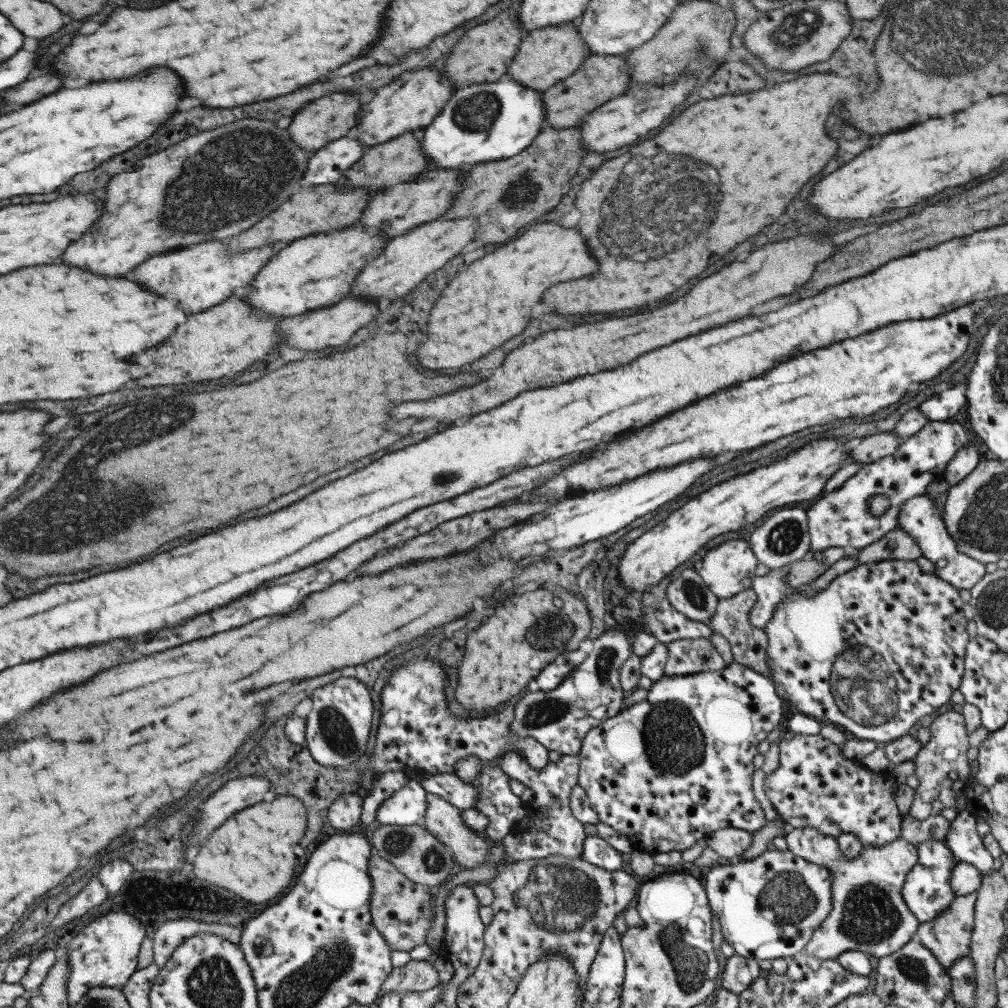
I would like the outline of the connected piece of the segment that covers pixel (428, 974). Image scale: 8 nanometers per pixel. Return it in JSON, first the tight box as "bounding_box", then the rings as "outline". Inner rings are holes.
{"bounding_box":[381,959,437,994],"outline":[[[410,959],[405,965],[392,968],[381,984],[381,994],[393,990],[401,994],[411,991],[424,991],[437,983],[437,972],[432,964],[424,960]]]}

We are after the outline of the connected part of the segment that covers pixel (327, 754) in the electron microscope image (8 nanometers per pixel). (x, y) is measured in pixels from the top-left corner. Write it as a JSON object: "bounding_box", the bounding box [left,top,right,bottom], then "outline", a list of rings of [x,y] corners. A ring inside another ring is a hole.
{"bounding_box":[304,678,374,767],"outline":[[[337,678],[331,684],[315,688],[310,699],[311,710],[304,719],[304,741],[305,748],[308,748],[308,753],[314,762],[318,765],[338,767],[347,766],[347,764],[359,760],[365,754],[371,715],[374,713],[368,688],[355,678]]]}

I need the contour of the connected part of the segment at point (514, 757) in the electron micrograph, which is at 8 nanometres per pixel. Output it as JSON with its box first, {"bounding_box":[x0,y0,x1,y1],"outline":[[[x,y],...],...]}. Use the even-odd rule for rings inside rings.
{"bounding_box":[493,751,586,864],"outline":[[[509,751],[495,758],[493,765],[497,765],[510,779],[514,778],[529,788],[533,796],[525,805],[524,818],[497,842],[503,845],[505,857],[502,861],[511,864],[553,854],[577,858],[582,853],[582,842],[586,836],[583,825],[571,816],[568,800],[571,789],[578,784],[578,755],[561,755],[556,762],[547,761],[542,769],[532,769],[515,751]]]}

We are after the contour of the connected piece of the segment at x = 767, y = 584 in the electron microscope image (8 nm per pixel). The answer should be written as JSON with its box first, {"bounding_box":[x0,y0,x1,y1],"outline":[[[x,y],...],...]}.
{"bounding_box":[748,566,791,628],"outline":[[[787,566],[781,569],[771,569],[764,576],[753,578],[750,589],[756,595],[756,602],[748,615],[748,622],[755,628],[764,628],[770,615],[777,606],[791,594],[791,588],[786,585]]]}

